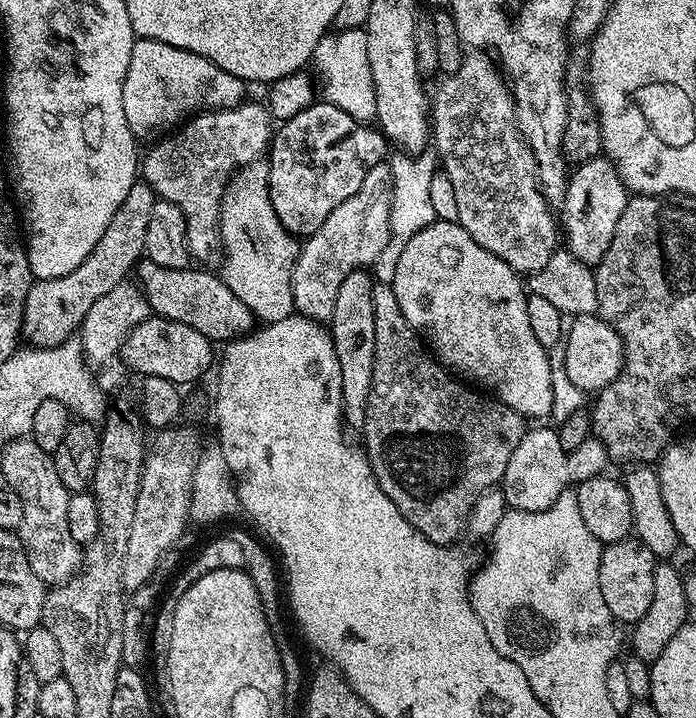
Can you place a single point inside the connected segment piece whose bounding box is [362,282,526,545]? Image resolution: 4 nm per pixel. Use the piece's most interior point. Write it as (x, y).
(435, 445)

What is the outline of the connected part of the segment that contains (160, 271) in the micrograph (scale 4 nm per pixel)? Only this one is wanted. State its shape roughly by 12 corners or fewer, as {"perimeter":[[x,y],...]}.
{"perimeter":[[209,269],[134,272],[155,315],[210,341],[239,339],[252,311]]}

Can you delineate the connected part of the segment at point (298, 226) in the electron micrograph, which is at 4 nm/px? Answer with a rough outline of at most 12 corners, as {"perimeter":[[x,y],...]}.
{"perimeter":[[314,102],[275,129],[274,214],[312,236],[385,163],[388,139]]}

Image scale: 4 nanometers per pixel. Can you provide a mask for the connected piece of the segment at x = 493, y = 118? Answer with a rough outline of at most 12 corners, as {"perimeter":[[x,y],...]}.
{"perimeter":[[469,53],[430,106],[457,223],[529,276],[560,232],[507,79]]}

